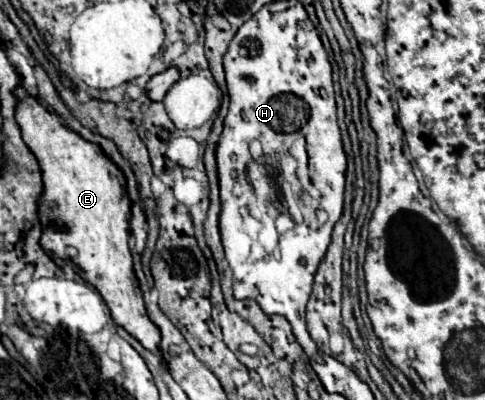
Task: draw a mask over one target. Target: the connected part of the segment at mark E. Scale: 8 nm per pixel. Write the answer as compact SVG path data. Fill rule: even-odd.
M22 86L16 88L16 98L20 98L16 122L20 124L26 146L34 152L42 168L44 194L38 206L42 248L50 256L64 258L64 250L74 246L78 250L78 256L72 260L76 272L100 292L110 308L112 320L130 336L134 336L146 350L154 352L166 368L158 348L160 330L156 330L146 314L142 290L132 268L132 256L128 248L130 200L124 190L124 174L120 174L120 168L112 166L112 162L104 158L100 146L92 146L92 142L84 142L80 134L68 130L60 116L50 114Z

